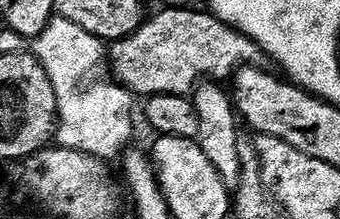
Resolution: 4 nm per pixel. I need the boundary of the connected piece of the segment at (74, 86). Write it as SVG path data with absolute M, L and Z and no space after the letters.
M55 16L49 21L45 31L32 43L31 53L39 60L39 64L43 64L51 80L51 88L55 88L59 119L55 135L56 145L63 150L78 150L102 160L110 160L109 158L115 157L117 153L120 155L130 145L128 142L133 138L135 98L115 80L110 80L108 77L107 79L101 78L107 74L106 43L96 38L91 32L87 32L87 28L79 24L71 24L71 20L66 18Z

